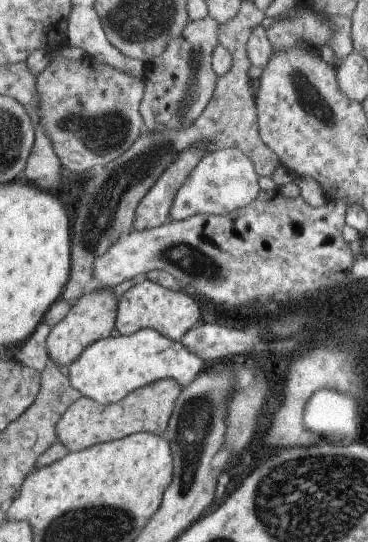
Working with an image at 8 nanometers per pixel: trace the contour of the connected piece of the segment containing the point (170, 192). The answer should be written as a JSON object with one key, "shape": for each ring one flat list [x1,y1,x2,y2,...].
{"shape":[[194,148,188,154,184,154,170,170,166,170,166,174,154,186,154,190,150,190,150,194,138,206,134,230,144,232,144,230,160,228,170,222,172,206,174,206,174,200,176,200,180,188,186,184,186,180,194,172,194,168,198,168,198,164,202,162,204,156,208,156,208,154,202,154,200,148]]}

